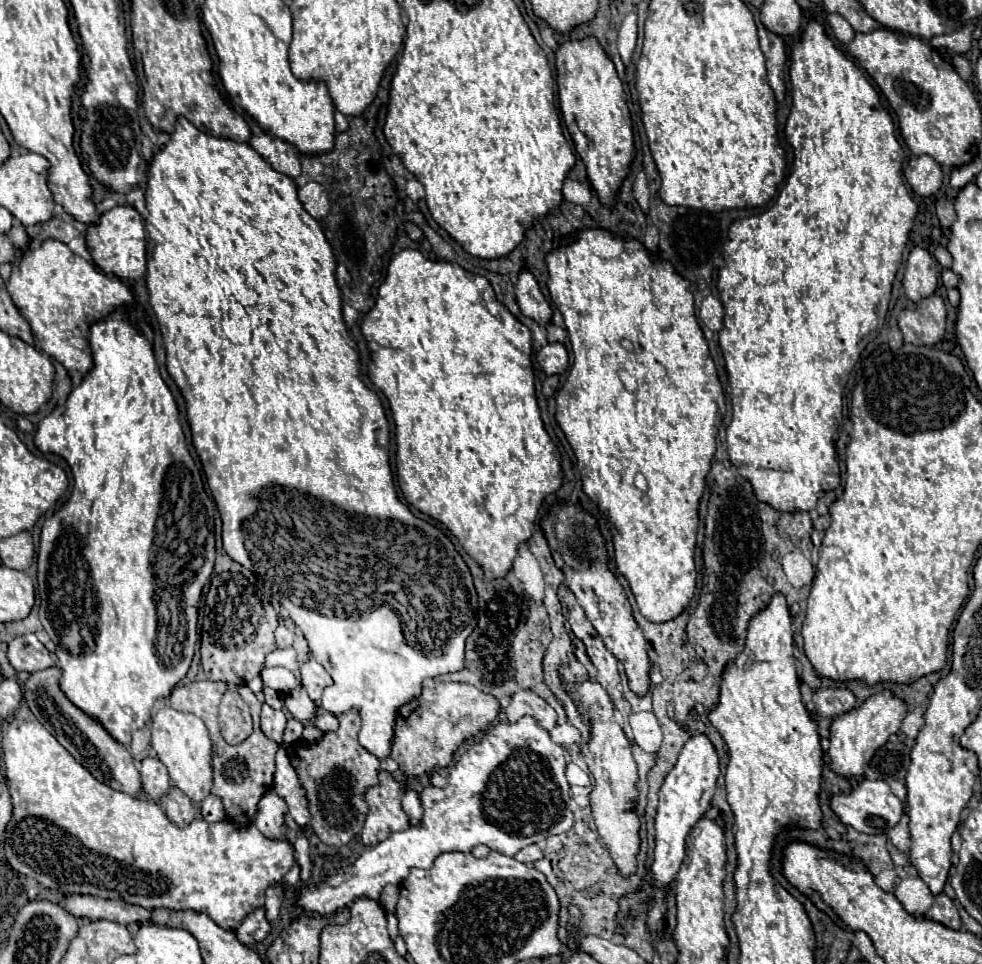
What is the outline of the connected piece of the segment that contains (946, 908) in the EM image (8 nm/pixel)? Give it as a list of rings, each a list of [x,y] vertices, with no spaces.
[[[939,894],[931,906],[931,910],[925,914],[929,920],[939,922],[951,930],[961,930],[961,918],[957,914],[957,908],[953,904],[953,900],[945,894]]]

